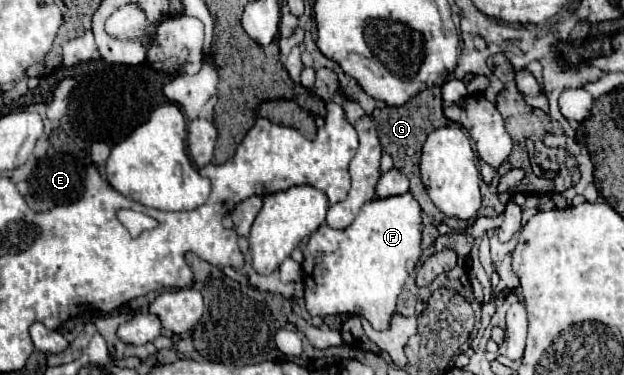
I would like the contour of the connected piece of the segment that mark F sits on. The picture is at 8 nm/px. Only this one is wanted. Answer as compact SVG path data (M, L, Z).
M410 193L400 197L370 199L362 205L350 227L320 227L310 237L310 243L306 243L302 251L302 271L306 277L306 259L310 259L310 279L314 281L314 291L322 291L324 301L328 301L322 305L322 311L330 311L332 315L358 315L368 319L376 331L386 331L396 313L396 299L420 259L420 241L420 205Z

